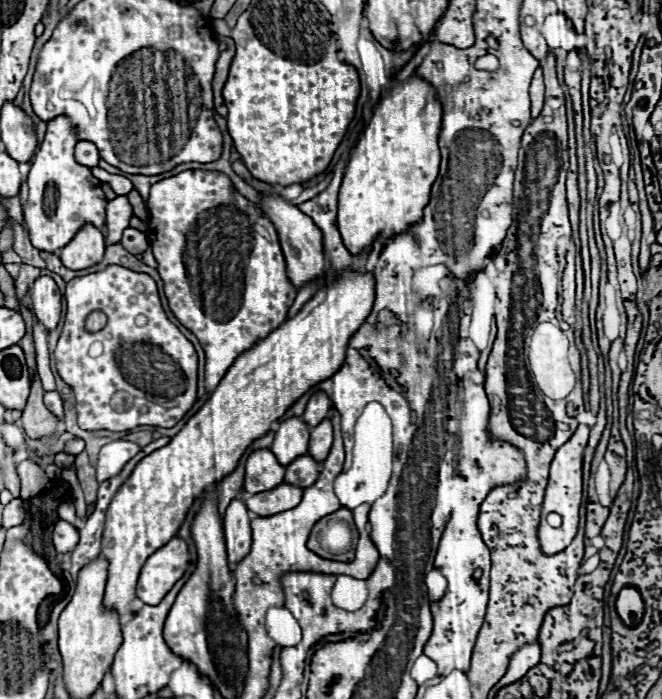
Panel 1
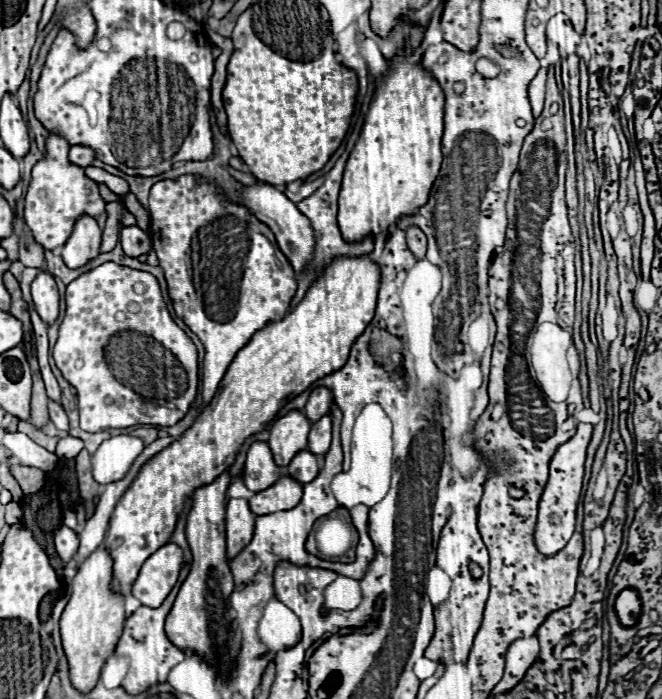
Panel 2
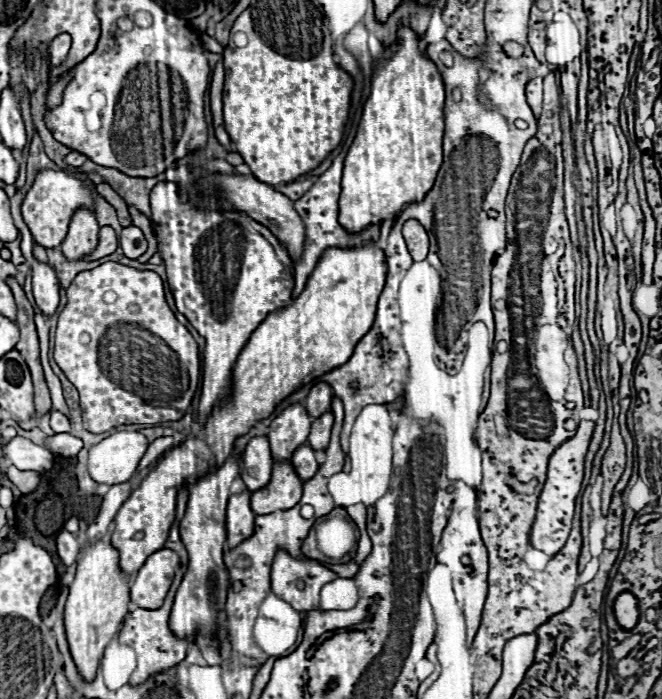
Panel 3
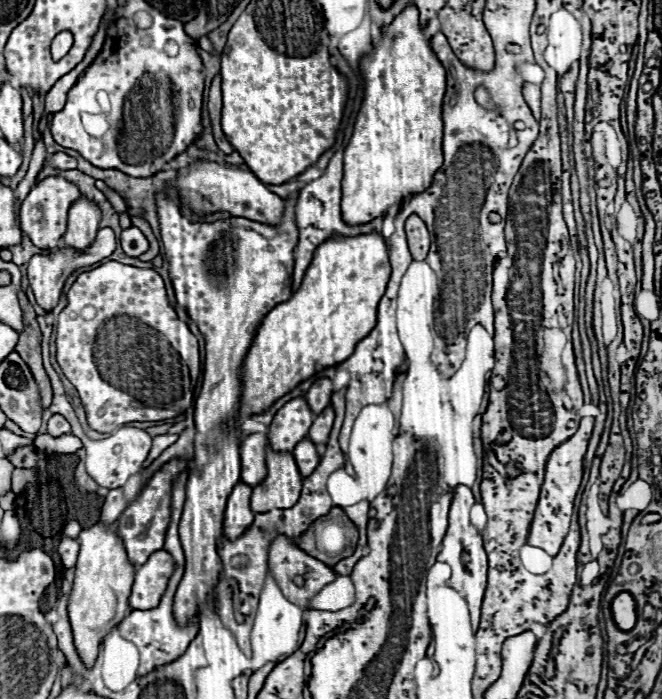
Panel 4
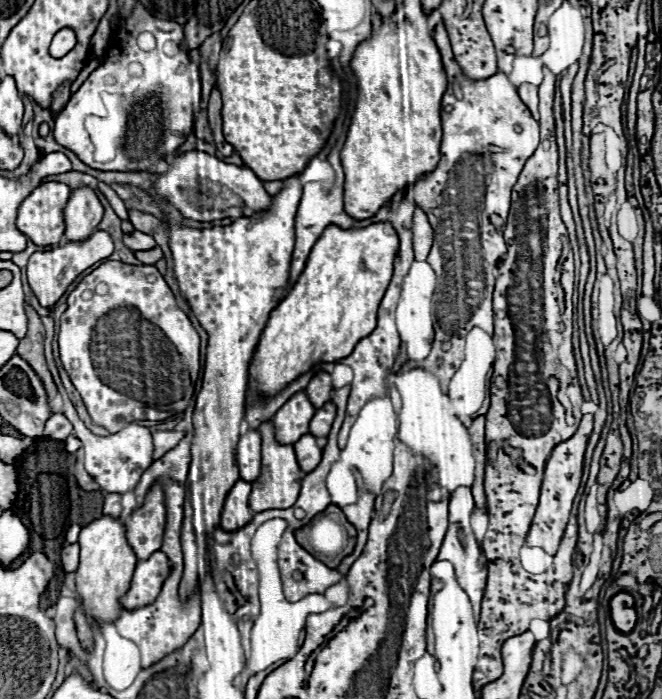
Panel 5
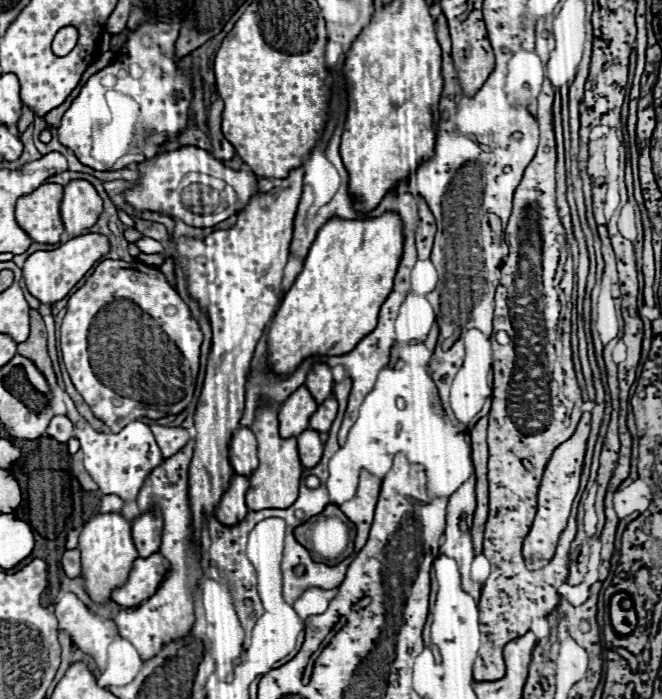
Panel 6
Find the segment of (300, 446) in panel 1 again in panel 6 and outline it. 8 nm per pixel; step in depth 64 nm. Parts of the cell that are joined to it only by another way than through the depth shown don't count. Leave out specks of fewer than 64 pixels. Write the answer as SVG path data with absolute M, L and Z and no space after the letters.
M300 386L292 392L280 406L278 420L280 420L280 436L290 438L298 436L308 428L310 416L316 412L316 400L308 392L306 386Z

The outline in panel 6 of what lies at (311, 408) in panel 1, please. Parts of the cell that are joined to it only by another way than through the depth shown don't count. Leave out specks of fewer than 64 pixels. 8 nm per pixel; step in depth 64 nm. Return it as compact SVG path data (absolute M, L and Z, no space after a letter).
M318 362L310 368L308 378L306 378L306 386L312 392L314 400L320 404L324 402L324 398L332 396L332 388L334 388L334 380L332 380L332 370L328 364Z

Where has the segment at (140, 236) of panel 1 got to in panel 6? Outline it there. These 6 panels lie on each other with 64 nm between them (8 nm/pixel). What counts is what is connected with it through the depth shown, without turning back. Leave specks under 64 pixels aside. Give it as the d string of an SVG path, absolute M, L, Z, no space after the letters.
M142 238L142 240L136 242L136 246L138 246L144 254L162 254L162 256L166 256L166 250L164 250L164 246L162 246L158 240Z

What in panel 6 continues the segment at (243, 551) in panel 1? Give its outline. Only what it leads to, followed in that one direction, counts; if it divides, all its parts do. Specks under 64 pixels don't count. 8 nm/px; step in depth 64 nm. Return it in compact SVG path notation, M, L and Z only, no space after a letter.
M234 474L230 478L230 484L226 488L226 492L222 494L218 506L216 506L216 518L226 524L226 526L234 526L240 520L244 520L244 516L248 514L248 508L244 504L244 496L248 492L248 478Z

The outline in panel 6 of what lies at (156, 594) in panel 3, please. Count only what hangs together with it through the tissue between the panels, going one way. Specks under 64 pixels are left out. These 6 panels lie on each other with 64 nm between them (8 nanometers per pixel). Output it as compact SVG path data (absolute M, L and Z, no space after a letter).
M158 552L148 558L136 558L124 586L112 590L112 602L124 608L140 606L140 602L148 600L158 590L166 570L168 566L164 566L164 558Z

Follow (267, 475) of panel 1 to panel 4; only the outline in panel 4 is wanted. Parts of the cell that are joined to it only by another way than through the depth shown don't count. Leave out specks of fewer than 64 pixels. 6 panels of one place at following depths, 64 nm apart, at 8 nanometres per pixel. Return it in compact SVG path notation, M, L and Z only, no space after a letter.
M250 434L240 442L242 482L256 486L266 476L266 434Z

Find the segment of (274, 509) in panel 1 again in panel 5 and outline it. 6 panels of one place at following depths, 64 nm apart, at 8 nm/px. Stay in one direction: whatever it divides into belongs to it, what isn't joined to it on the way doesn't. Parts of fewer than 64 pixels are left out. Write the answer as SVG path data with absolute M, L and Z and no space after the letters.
M272 420L262 422L258 426L258 432L262 436L262 470L260 470L260 476L252 482L250 508L254 512L262 512L262 510L270 510L270 508L290 508L300 494L300 480L304 476L304 472L300 470L300 466L296 462L294 446L284 444L278 448Z

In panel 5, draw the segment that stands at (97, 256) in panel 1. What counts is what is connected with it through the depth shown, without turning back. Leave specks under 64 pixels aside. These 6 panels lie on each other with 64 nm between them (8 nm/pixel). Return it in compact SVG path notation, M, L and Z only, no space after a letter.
M88 186L72 188L64 208L64 222L66 222L64 236L68 240L88 238L90 234L96 232L96 226L100 224L102 214L104 214L104 208L92 188Z

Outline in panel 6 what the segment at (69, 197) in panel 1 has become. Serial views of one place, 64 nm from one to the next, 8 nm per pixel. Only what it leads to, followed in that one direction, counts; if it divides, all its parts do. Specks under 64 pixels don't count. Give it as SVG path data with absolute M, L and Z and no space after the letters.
M42 184L28 196L20 196L16 204L16 220L20 228L38 244L56 244L64 232L60 220L60 184Z

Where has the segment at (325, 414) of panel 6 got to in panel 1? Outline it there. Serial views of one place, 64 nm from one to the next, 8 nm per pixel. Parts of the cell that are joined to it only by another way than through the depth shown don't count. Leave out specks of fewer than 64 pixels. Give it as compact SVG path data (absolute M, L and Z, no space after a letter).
M324 418L318 426L312 428L310 432L310 446L308 446L308 454L314 456L314 460L322 462L332 446L332 424L328 418Z

